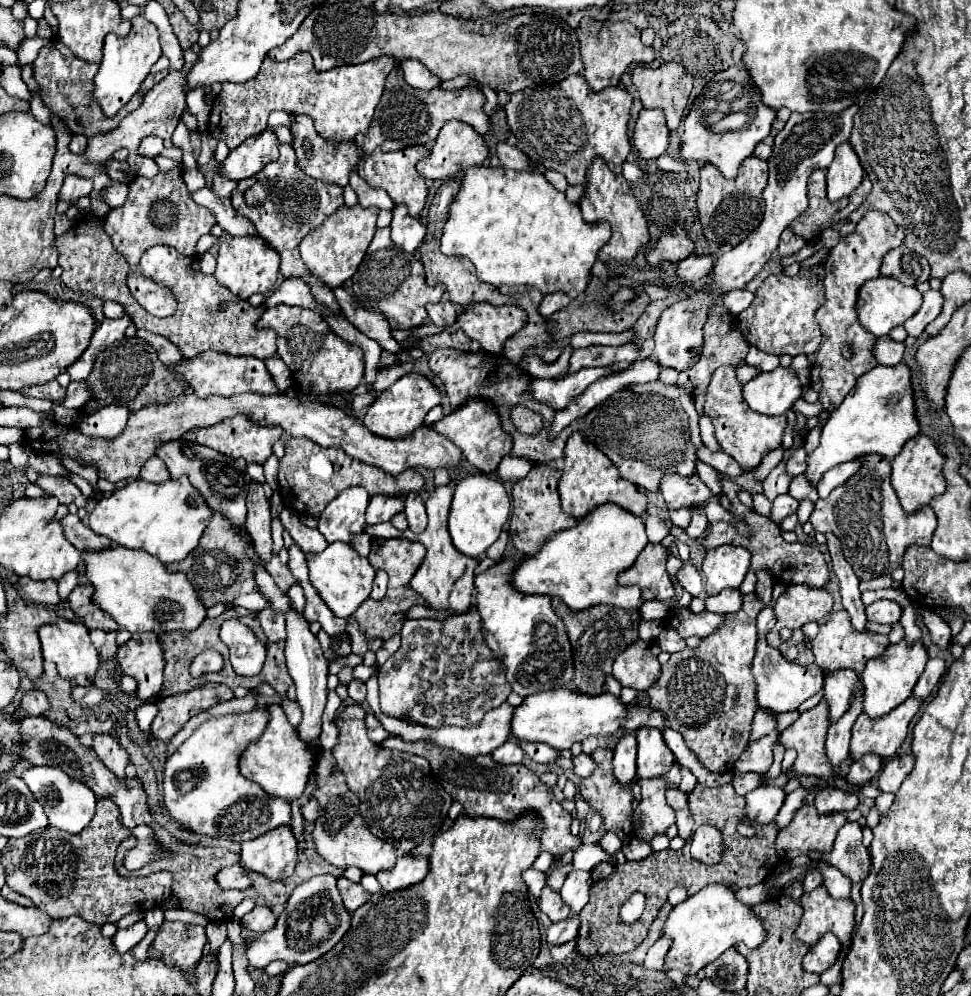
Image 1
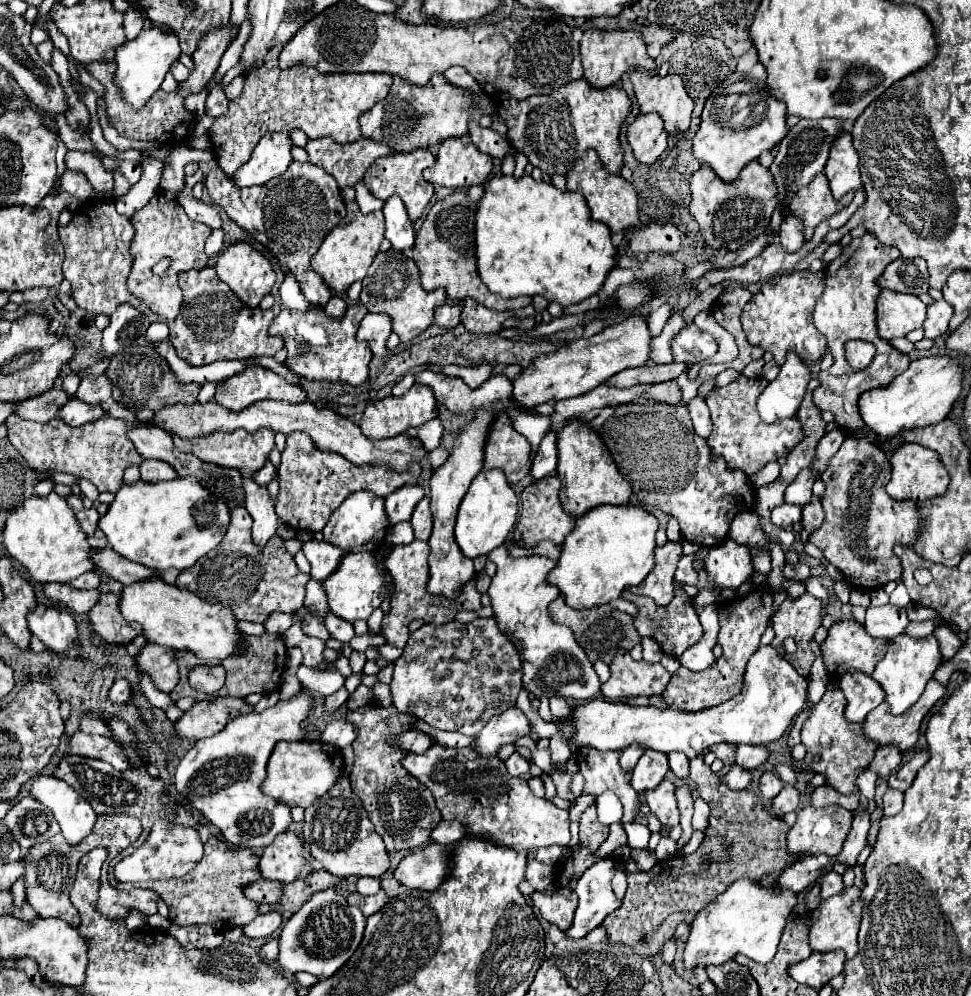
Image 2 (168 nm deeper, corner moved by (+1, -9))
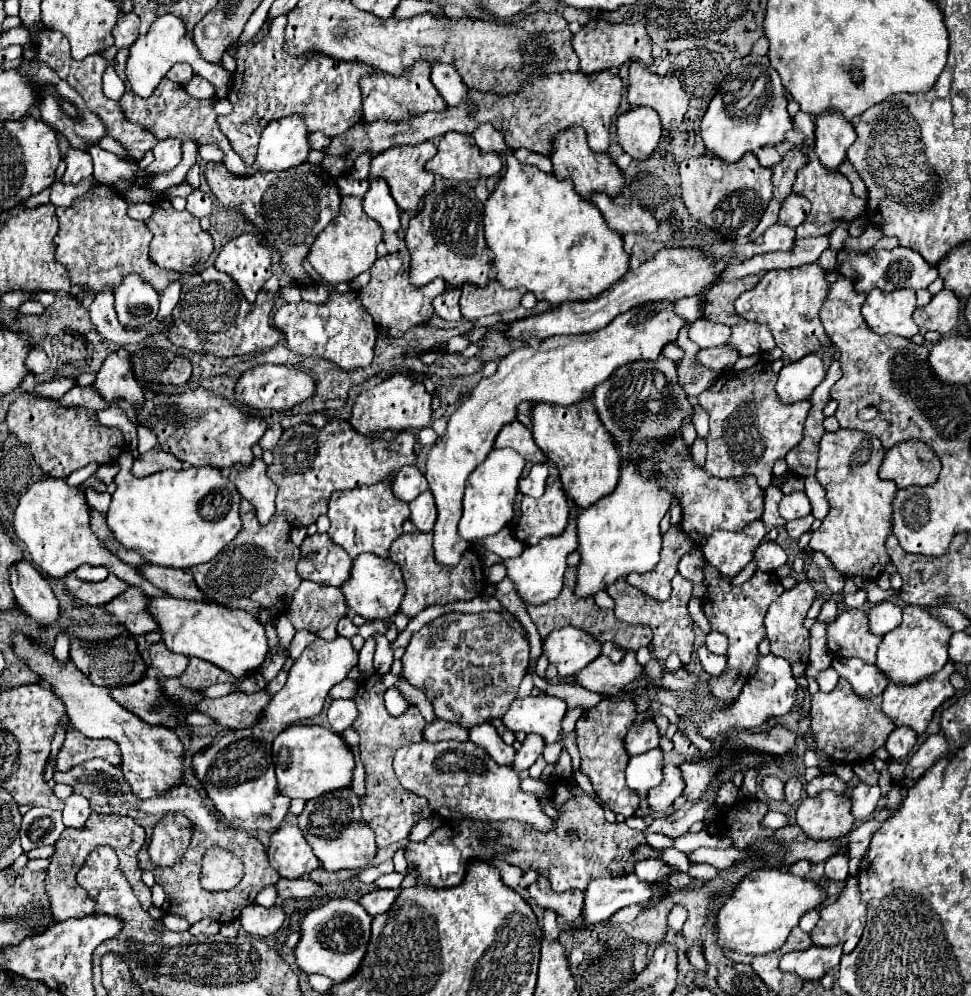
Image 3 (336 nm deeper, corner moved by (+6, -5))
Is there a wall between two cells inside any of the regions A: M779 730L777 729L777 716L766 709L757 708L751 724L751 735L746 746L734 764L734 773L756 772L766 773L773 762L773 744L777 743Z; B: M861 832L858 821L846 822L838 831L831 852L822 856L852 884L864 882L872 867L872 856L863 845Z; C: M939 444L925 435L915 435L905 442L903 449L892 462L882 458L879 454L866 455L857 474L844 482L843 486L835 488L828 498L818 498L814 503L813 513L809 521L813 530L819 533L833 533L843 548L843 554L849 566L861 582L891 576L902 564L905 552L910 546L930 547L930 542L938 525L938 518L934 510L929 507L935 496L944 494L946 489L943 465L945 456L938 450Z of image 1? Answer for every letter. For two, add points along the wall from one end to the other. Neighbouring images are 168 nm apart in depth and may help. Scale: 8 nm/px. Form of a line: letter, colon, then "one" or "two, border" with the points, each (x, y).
A: one
B: one
C: two, border (891, 462), (889, 481), (900, 505), (909, 513), (913, 513), (925, 505), (928, 506)

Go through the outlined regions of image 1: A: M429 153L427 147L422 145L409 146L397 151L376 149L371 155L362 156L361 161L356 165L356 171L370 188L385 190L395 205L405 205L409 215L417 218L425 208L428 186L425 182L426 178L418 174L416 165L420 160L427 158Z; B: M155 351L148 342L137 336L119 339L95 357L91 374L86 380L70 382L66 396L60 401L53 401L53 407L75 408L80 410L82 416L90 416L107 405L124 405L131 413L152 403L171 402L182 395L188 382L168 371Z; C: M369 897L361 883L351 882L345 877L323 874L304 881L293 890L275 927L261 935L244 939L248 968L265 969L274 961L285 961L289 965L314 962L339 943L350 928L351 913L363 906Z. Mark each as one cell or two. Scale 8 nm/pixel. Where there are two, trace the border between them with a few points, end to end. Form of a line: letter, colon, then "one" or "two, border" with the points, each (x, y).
A: one
B: two, border (85, 381), (90, 393), (90, 399), (79, 409)
C: two, border (338, 878), (335, 884), (342, 899), (342, 904), (350, 913)

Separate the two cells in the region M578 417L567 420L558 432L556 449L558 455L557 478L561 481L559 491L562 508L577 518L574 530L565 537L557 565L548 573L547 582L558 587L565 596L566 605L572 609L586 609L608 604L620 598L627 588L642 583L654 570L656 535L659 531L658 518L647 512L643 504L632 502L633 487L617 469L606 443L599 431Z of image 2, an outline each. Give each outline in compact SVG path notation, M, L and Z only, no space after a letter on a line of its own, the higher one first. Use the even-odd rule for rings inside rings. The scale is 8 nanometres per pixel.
M578 417L567 420L556 439L558 455L556 472L558 480L561 481L560 502L562 508L574 518L581 517L600 505L625 505L633 501L633 487L618 471L599 431L588 424Z
M632 502L625 505L600 505L576 520L574 530L565 537L557 565L548 573L547 582L558 587L565 596L566 605L572 609L586 609L608 604L620 598L627 588L642 583L654 570L658 518L647 512L643 504Z

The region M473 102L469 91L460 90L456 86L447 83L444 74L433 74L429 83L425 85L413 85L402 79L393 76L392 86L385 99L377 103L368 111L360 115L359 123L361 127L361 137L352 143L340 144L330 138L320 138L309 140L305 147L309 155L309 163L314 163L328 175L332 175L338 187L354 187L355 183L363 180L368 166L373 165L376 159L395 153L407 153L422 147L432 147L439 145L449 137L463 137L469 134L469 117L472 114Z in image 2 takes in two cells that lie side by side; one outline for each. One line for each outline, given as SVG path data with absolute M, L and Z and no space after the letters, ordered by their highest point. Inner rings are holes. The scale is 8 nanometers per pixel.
M433 74L429 83L413 85L393 76L392 86L385 99L360 115L361 136L392 147L395 153L407 153L422 147L439 145L449 137L469 134L469 117L473 102L469 91L447 83L444 74Z
M320 138L316 140L309 140L305 147L307 155L309 155L309 163L314 163L328 175L332 175L338 184L338 187L354 187L355 183L363 180L364 174L368 170L368 166L373 165L376 159L395 154L392 147L388 147L383 143L374 142L373 139L363 138L354 140L352 143L340 144L334 142L330 138Z

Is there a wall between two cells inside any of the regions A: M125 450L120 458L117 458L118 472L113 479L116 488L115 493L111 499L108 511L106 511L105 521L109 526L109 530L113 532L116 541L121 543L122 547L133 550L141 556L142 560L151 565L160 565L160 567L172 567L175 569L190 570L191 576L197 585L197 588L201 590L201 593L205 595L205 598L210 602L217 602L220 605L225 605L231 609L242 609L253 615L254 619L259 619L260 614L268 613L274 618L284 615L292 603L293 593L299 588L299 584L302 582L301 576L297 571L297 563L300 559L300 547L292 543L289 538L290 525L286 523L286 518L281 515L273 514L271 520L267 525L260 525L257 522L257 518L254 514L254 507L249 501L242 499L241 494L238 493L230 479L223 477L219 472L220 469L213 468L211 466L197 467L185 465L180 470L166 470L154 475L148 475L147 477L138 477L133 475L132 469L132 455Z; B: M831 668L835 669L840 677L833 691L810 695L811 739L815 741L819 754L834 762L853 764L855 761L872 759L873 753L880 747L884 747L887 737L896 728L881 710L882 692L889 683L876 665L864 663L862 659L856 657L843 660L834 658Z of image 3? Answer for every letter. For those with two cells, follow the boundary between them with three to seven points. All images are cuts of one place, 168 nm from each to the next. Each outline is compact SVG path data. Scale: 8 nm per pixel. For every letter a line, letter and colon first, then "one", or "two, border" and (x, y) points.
A: two, border (242, 499), (239, 502), (241, 526), (234, 539), (208, 561), (197, 564), (190, 570)
B: two, border (839, 678), (843, 678), (852, 692), (859, 697), (866, 699), (881, 696)

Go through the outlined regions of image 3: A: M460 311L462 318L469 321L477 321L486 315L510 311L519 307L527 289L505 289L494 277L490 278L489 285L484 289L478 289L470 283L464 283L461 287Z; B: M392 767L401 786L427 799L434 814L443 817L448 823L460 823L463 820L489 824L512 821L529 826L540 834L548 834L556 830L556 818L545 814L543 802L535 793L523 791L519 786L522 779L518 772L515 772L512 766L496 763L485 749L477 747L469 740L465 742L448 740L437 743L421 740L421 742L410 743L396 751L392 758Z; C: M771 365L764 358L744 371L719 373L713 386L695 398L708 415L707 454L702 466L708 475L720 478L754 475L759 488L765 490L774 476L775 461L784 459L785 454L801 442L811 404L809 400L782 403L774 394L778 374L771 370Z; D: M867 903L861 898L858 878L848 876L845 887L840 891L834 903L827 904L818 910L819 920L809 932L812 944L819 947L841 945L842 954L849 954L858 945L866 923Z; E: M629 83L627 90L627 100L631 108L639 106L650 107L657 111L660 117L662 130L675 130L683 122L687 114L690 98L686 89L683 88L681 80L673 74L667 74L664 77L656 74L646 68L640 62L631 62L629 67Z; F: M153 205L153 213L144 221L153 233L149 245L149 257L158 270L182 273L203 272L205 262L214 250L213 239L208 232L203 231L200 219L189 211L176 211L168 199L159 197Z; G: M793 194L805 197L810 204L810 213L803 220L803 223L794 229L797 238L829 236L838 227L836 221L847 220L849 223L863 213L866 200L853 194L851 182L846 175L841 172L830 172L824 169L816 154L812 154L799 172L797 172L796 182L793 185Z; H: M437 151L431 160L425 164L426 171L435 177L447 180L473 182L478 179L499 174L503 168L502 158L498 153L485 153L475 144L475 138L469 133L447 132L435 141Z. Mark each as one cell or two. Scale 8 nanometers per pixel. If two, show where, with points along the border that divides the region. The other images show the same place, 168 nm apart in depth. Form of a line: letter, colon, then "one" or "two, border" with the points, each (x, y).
A: one
B: one
C: one
D: one
E: one
F: one
G: one
H: one

